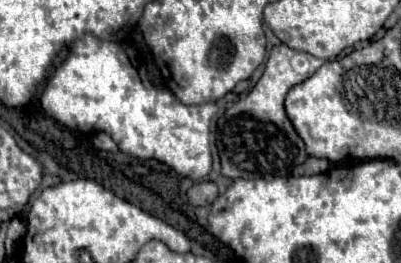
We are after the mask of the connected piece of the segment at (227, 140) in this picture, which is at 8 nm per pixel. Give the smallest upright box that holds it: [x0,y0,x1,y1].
[217,45,325,179]

